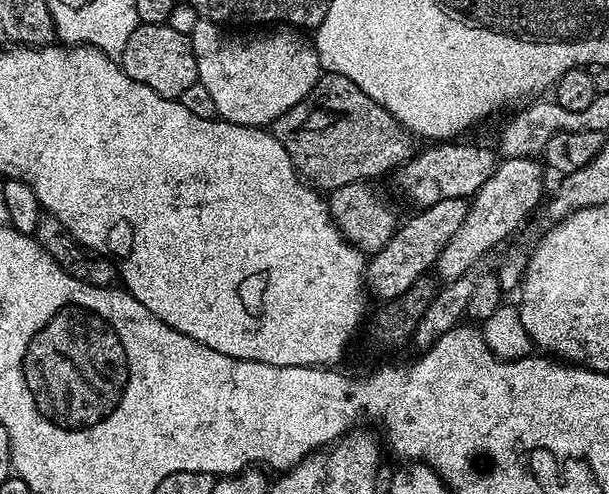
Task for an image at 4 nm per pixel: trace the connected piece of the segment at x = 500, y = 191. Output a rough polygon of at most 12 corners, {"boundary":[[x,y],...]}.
{"boundary":[[505,158],[437,258],[454,280],[546,197],[537,158]]}

